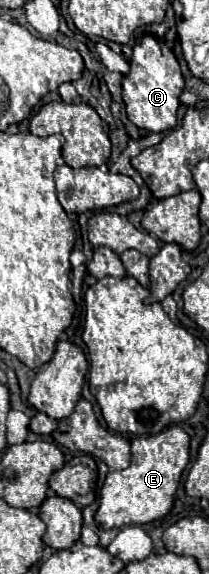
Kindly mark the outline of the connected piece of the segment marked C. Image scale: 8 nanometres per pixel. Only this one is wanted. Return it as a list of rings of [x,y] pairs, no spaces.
[[[144,35],[140,41],[134,45],[134,55],[130,61],[130,73],[126,75],[132,85],[122,85],[122,97],[126,103],[126,113],[128,119],[138,125],[140,129],[148,129],[152,133],[162,133],[170,131],[178,125],[176,111],[180,105],[180,93],[184,89],[184,77],[180,73],[180,65],[174,57],[174,53],[168,49],[168,45],[154,37],[154,35]]]

